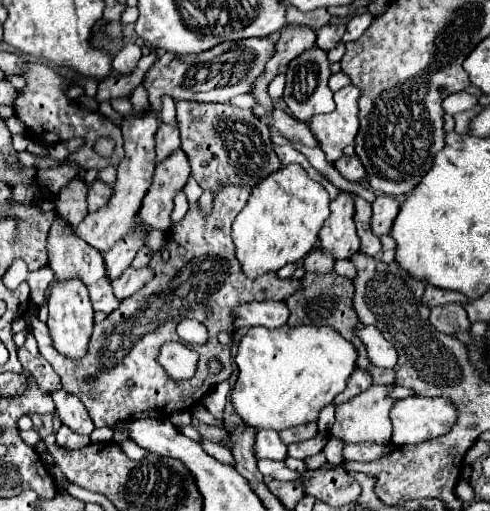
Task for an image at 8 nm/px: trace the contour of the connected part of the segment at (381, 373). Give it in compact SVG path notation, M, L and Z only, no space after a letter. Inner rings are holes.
M334 271L328 275L318 275L318 273L306 273L302 279L302 287L288 297L286 305L290 309L290 319L288 325L290 327L298 327L298 325L330 325L332 329L336 329L346 341L350 341L356 351L358 351L358 359L356 365L368 373L372 373L372 381L374 385L392 385L394 381L394 371L392 369L378 369L374 367L368 357L366 357L366 347L362 345L362 341L354 335L354 327L358 325L358 315L352 307L352 297L354 297L354 283L346 277L336 275Z

